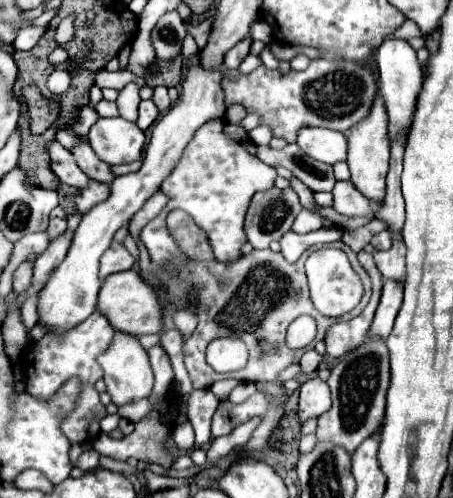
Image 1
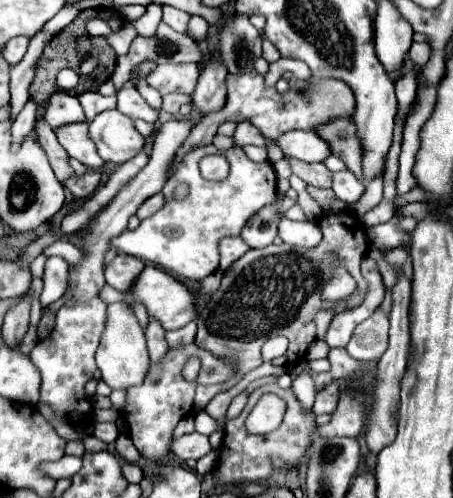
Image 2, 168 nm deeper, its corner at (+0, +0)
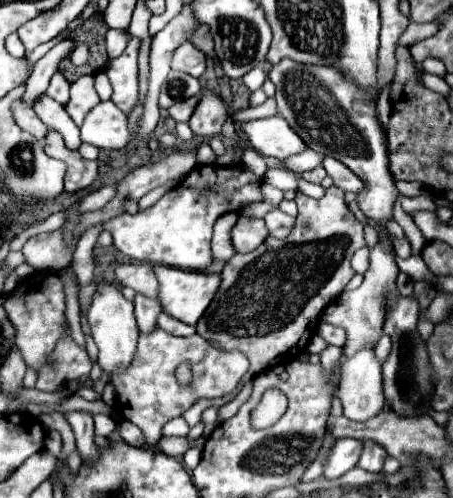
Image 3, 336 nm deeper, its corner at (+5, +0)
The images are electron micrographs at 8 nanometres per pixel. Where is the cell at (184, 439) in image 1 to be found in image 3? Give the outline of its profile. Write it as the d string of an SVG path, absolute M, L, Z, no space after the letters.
M181 416L169 420L169 422L163 426L163 436L165 436L165 438L167 438L167 436L187 436L187 432L189 432L189 426L187 426L187 422L185 422Z

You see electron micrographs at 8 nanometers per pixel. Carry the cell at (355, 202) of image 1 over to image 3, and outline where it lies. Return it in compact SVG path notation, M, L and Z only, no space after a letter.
M325 158L323 168L335 180L335 186L343 188L345 192L357 192L359 194L363 190L363 180L355 172L351 172L343 162L337 162L335 158Z

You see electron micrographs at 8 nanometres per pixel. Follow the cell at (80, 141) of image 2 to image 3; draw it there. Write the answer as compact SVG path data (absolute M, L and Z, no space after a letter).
M41 94L35 102L33 102L33 110L37 112L37 116L41 118L41 122L47 126L47 128L53 128L57 130L63 138L65 138L65 144L71 148L71 150L77 150L79 144L81 144L81 138L79 138L79 128L75 126L75 122L69 118L69 114L65 112L65 108L51 100L47 94Z

